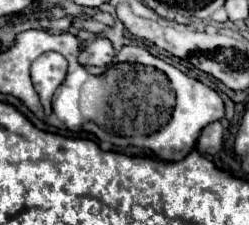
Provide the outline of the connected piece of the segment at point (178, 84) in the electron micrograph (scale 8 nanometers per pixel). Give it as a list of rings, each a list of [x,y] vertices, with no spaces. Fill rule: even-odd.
[[[134,43],[133,45],[124,46],[117,54],[115,63],[153,65],[155,69],[159,69],[159,71],[163,71],[167,75],[171,91],[175,91],[175,109],[173,109],[171,121],[161,131],[157,131],[153,135],[145,135],[145,139],[141,141],[141,143],[145,143],[145,149],[153,151],[153,155],[159,161],[181,161],[181,159],[185,159],[195,149],[195,143],[197,143],[203,127],[207,127],[213,121],[219,121],[225,115],[223,101],[221,101],[221,97],[213,89],[209,89],[207,85],[199,83],[197,79],[187,77],[185,73],[181,73],[173,65],[165,63],[163,59],[153,57],[144,45]]]

